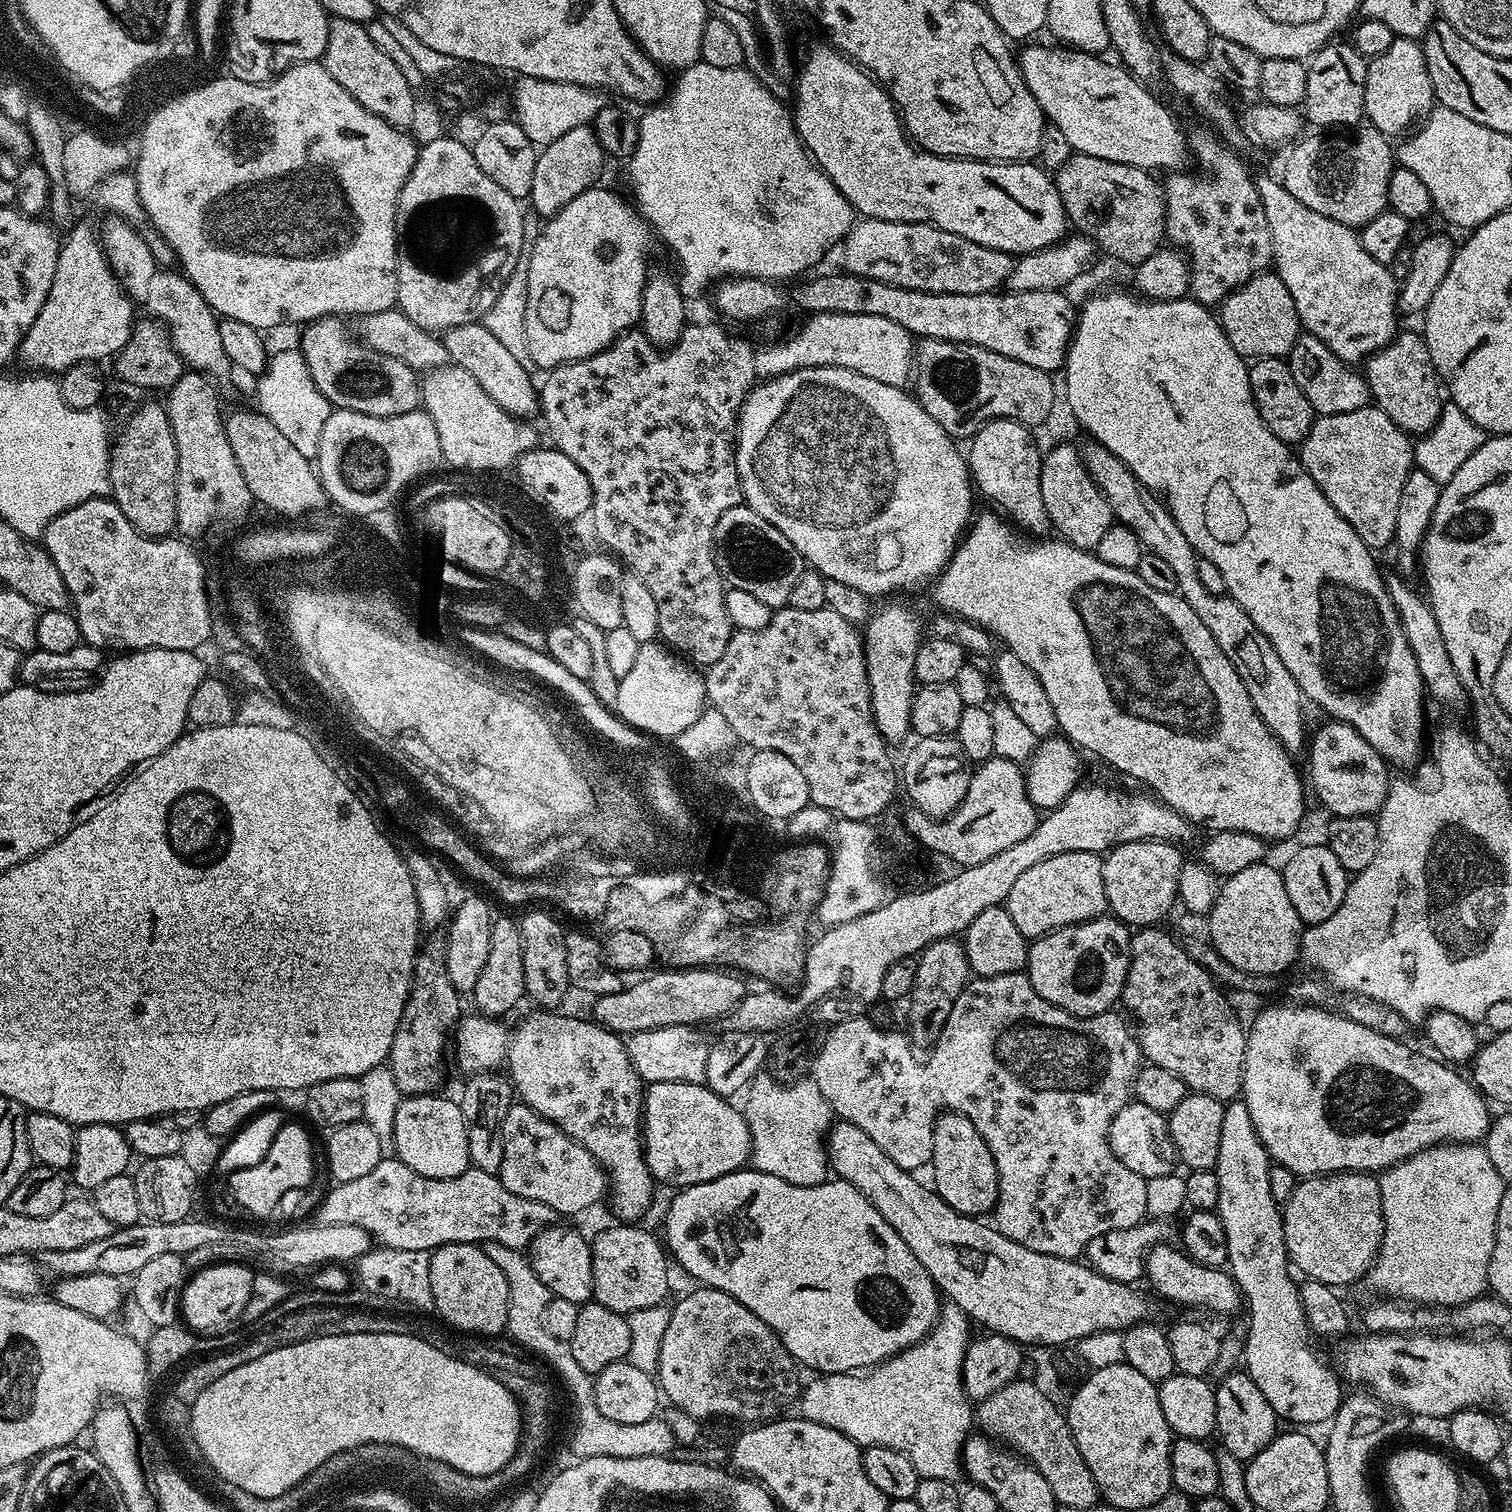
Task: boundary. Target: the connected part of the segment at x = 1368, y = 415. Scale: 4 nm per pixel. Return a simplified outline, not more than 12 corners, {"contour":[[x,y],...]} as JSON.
{"contour":[[1381,408],[1316,416],[1300,464],[1366,546],[1393,543],[1414,444]]}

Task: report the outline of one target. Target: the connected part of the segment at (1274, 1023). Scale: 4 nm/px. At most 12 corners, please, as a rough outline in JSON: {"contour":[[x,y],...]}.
{"contour":[[1335,1010],[1246,1028],[1242,1098],[1297,1178],[1488,1133],[1467,1075]]}

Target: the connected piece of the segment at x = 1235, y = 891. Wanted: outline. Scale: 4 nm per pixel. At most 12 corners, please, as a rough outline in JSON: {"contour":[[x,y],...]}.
{"contour":[[1246,866],[1206,913],[1238,970],[1280,976],[1302,925],[1284,873]]}

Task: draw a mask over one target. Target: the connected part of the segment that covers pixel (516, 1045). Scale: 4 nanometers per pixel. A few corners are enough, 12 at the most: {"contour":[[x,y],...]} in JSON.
{"contour":[[532,1010],[506,1075],[600,1163],[612,1212],[652,1204],[645,1081],[591,1019]]}

